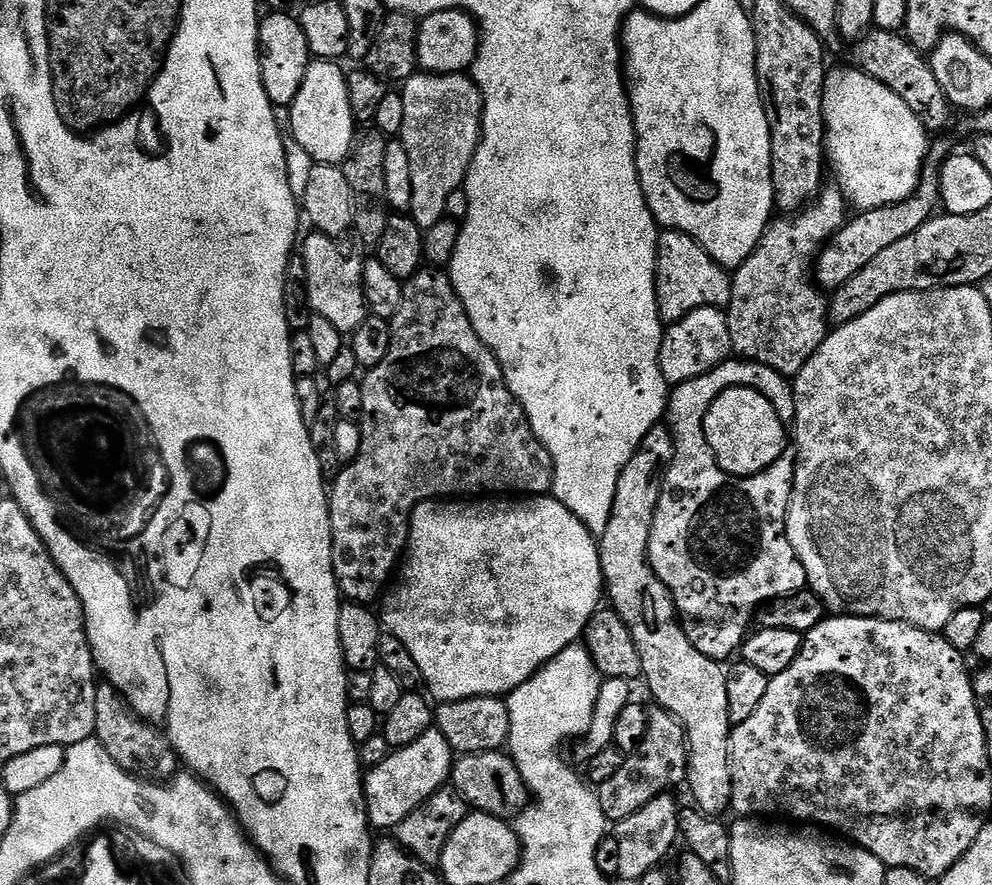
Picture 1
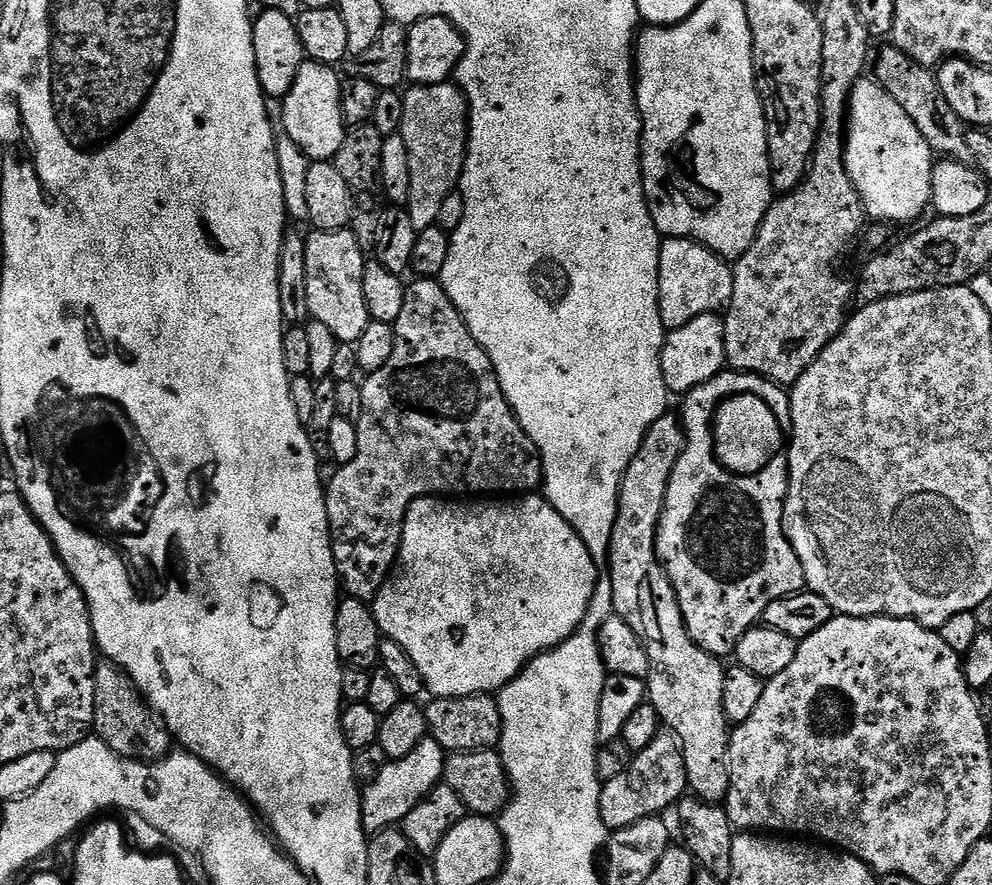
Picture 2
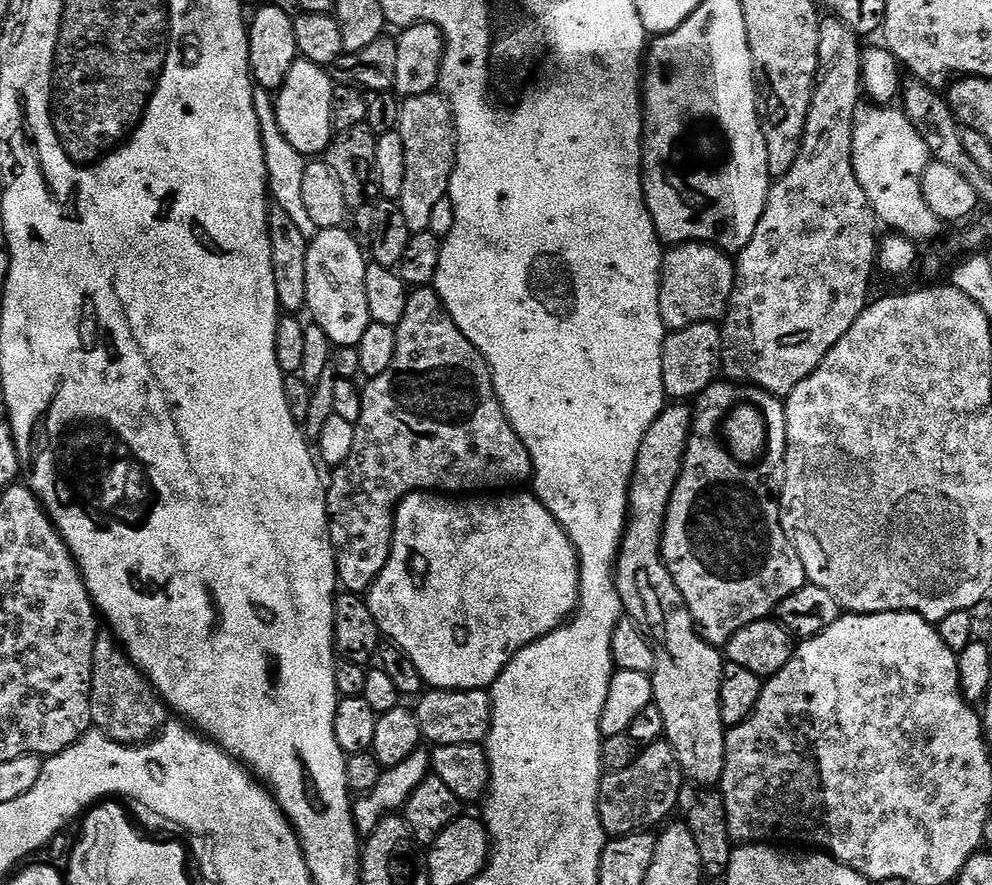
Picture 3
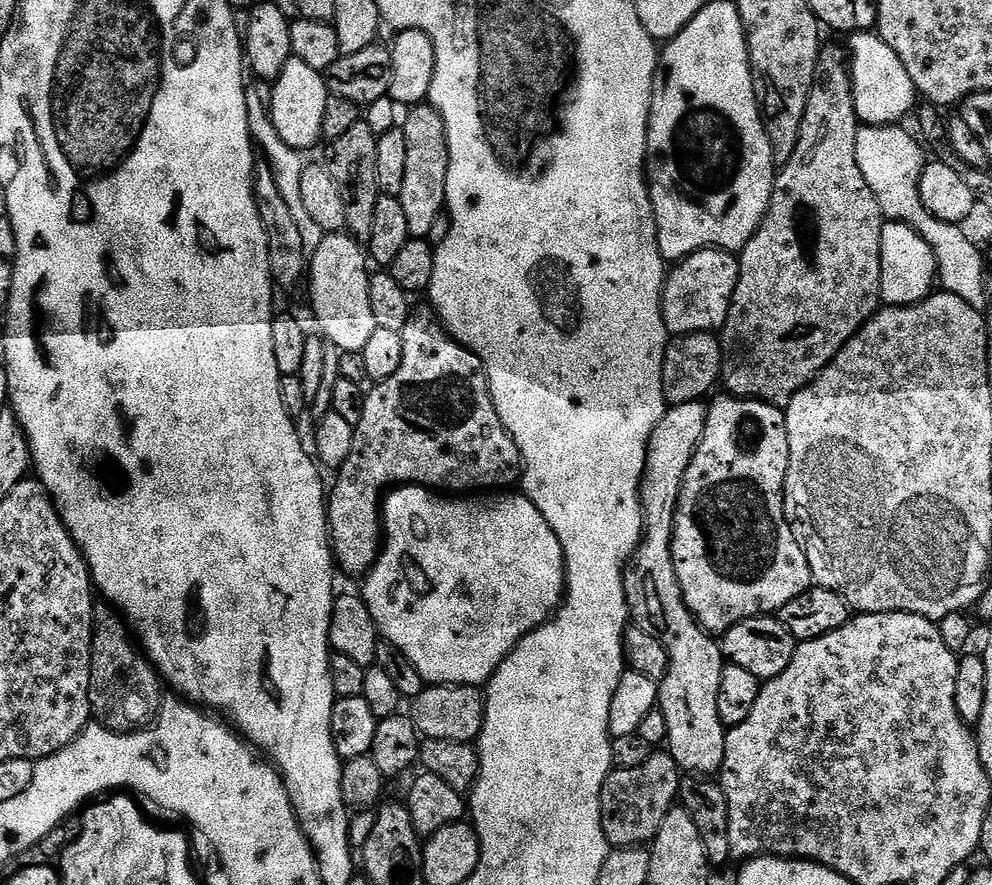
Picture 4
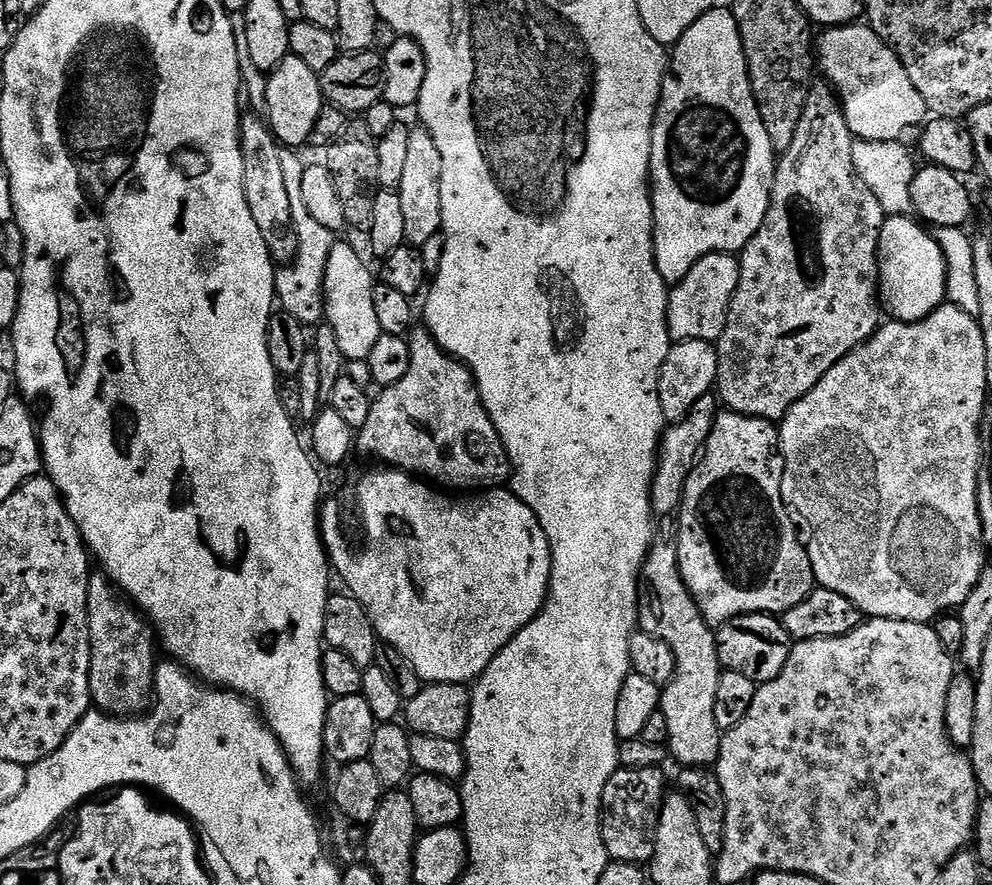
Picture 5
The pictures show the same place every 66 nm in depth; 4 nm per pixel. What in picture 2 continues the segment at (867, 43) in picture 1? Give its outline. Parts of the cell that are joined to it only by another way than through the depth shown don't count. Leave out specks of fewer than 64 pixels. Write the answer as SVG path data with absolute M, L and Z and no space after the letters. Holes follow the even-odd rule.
M895 46L887 47L882 49L880 57L877 60L875 57L874 60L876 83L886 89L890 98L894 98L894 102L898 102L898 106L902 106L906 114L910 114L910 122L918 126L922 138L926 138L926 142L937 157L957 160L960 164L974 165L974 154L970 154L968 132L964 120L958 118L950 102L946 102L942 94L942 86L938 86L936 81L935 71L914 62L914 58L910 58Z

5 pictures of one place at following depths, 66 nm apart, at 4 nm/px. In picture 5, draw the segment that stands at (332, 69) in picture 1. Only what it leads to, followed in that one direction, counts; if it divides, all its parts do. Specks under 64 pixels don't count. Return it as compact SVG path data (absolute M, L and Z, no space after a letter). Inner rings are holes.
M289 54L267 77L266 102L268 113L266 123L285 149L300 150L311 141L312 131L318 122L318 114L326 107L326 101L320 89L317 72L310 70L302 58Z

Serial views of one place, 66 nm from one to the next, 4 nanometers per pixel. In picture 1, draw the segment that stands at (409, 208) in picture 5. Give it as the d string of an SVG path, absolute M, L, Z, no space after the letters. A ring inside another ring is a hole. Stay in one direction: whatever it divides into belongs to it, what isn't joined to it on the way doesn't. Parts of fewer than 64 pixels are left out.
M420 70L410 79L403 81L400 97L406 118L402 122L402 130L398 138L406 146L406 155L410 157L410 179L414 185L410 199L410 215L412 221L423 230L445 219L447 198L454 191L463 189L464 182L468 178L468 170L472 167L472 159L477 146L480 145L484 95L471 75L451 72L439 76L433 72Z

